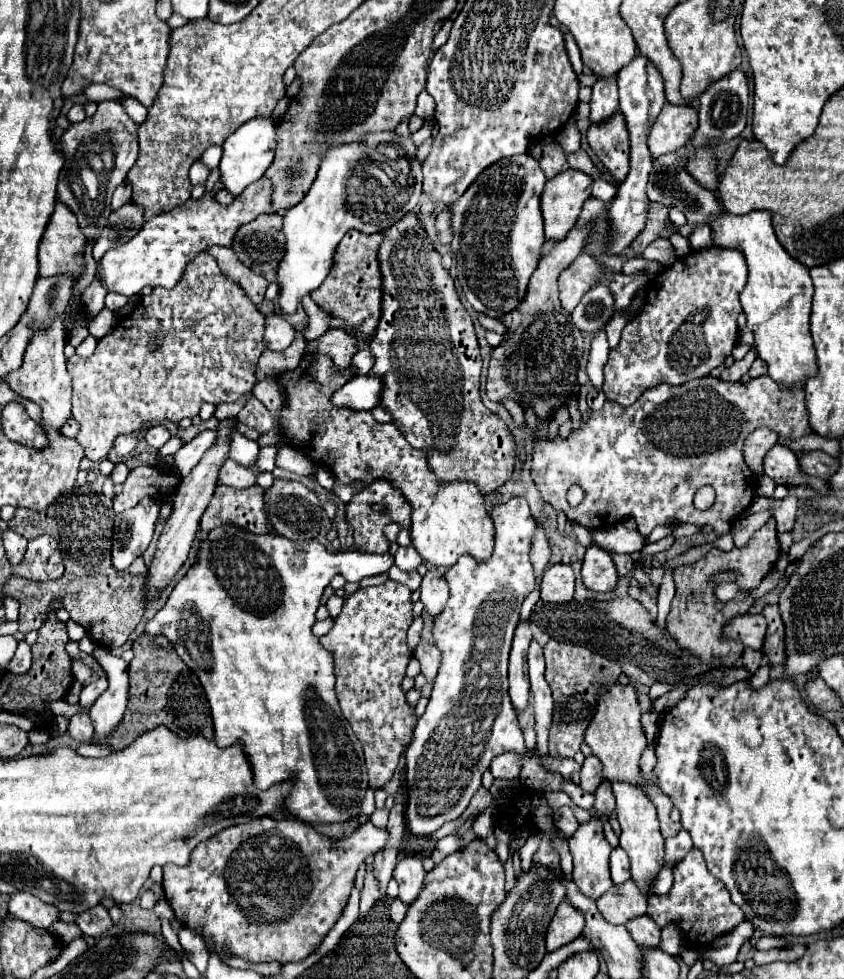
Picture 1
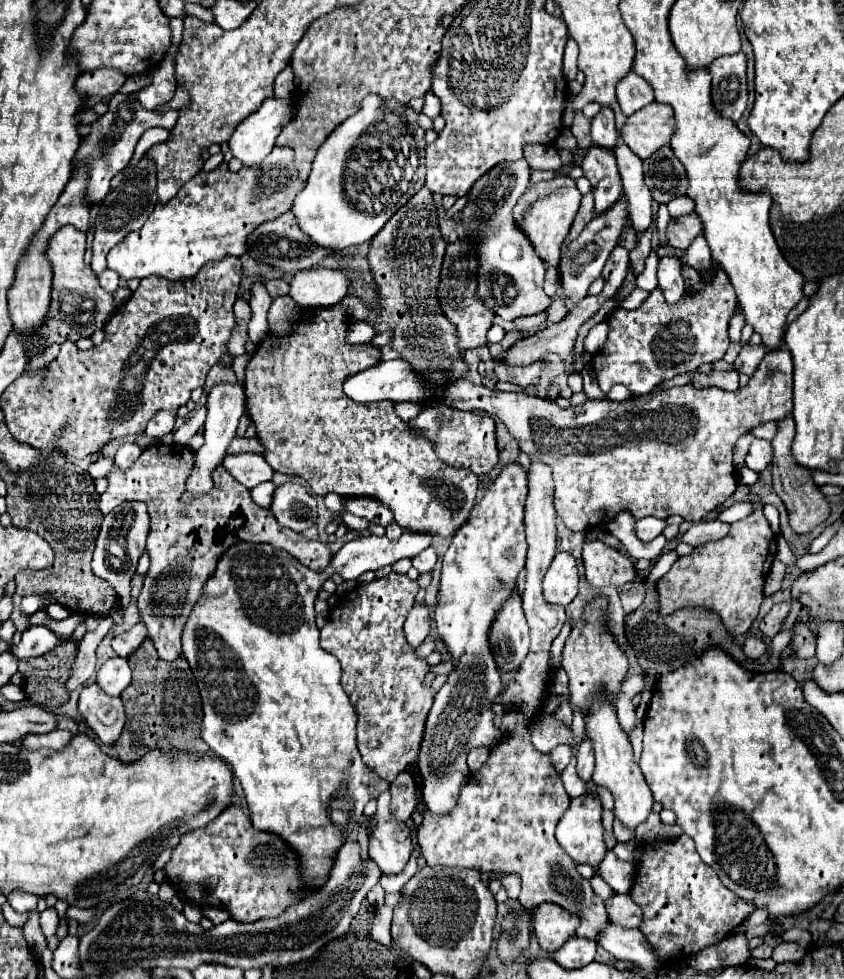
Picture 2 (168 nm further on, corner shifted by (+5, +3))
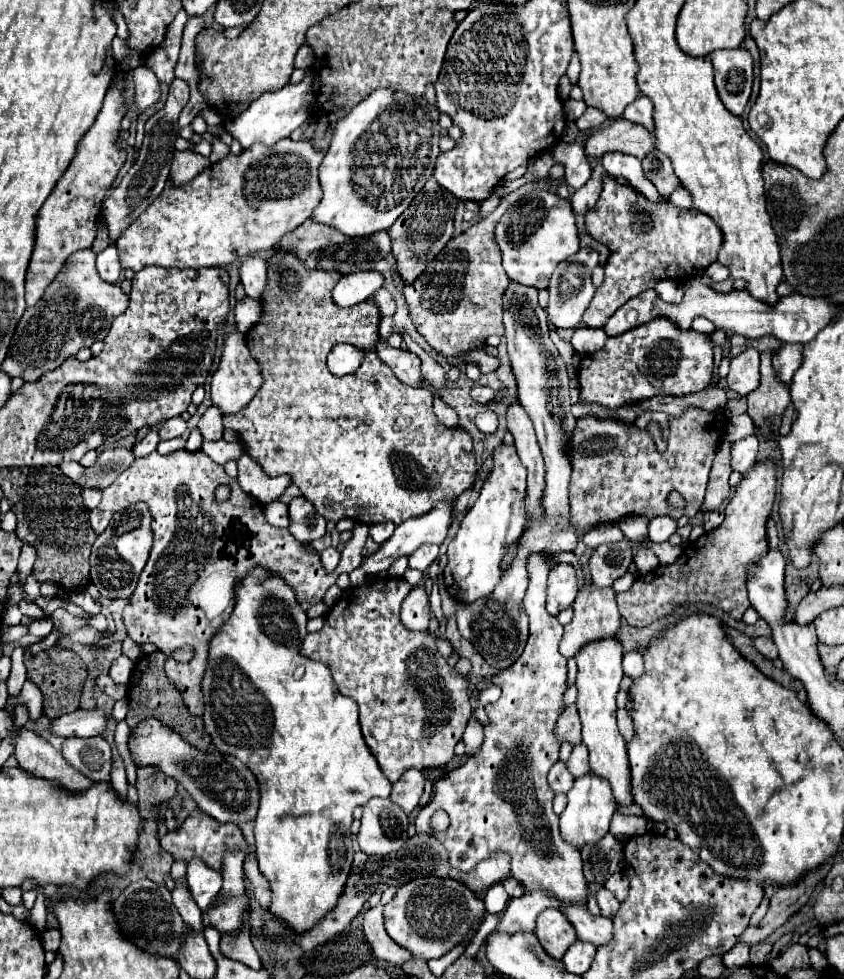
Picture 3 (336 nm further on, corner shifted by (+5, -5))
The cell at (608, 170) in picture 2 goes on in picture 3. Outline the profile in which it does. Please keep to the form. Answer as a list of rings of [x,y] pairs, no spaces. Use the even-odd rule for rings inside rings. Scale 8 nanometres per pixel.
[[[612,176],[604,180],[602,194],[596,206],[586,214],[584,228],[594,240],[602,242],[610,250],[604,282],[596,288],[596,294],[582,316],[584,324],[590,328],[604,328],[608,318],[620,306],[640,292],[654,288],[660,280],[678,278],[680,282],[688,276],[696,276],[700,270],[706,270],[718,260],[722,242],[716,222],[706,214],[700,214],[700,210],[680,210],[678,206],[672,206],[668,198],[648,202],[644,194],[632,186],[618,184]]]

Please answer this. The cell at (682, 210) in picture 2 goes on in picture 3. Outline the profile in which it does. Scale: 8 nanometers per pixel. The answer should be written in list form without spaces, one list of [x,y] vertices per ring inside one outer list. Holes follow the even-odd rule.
[[[678,186],[678,188],[670,194],[668,200],[670,200],[672,204],[680,206],[680,208],[692,208],[692,196],[690,196],[682,186]]]

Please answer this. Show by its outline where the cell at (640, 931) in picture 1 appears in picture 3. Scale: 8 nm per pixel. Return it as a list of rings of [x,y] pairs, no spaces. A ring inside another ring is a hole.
[[[600,888],[600,890],[596,890],[596,902],[598,902],[598,906],[600,906],[600,910],[602,910],[602,916],[606,916],[606,918],[610,918],[610,916],[614,916],[616,912],[618,912],[618,908],[620,908],[620,902],[614,898],[614,894],[612,892],[608,892],[606,888]]]

